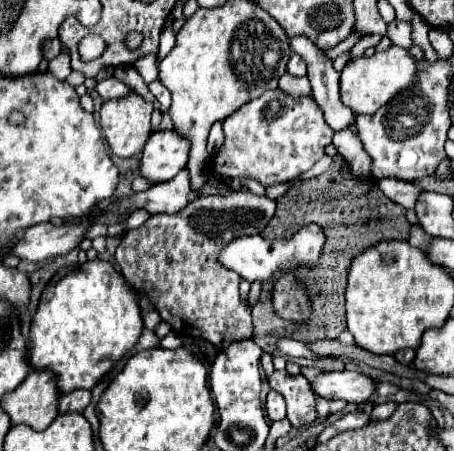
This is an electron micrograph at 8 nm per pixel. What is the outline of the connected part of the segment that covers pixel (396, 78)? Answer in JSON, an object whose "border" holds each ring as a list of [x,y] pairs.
{"border":[[[391,45],[387,51],[375,53],[373,57],[359,57],[341,71],[341,101],[353,113],[375,113],[379,107],[387,105],[395,95],[415,87],[417,59],[409,55],[407,49]]]}

